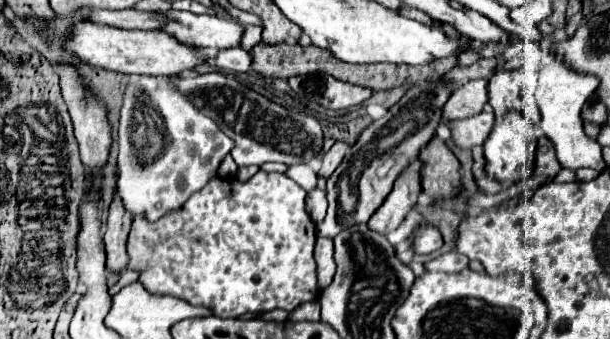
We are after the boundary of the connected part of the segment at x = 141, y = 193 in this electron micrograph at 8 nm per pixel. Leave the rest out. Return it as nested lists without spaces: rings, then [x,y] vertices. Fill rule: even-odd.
[[[131,77],[129,87],[125,91],[125,101],[121,107],[121,119],[119,119],[119,183],[117,193],[123,199],[125,209],[129,209],[133,215],[143,213],[149,221],[155,221],[163,215],[167,215],[173,209],[179,209],[191,193],[199,191],[215,173],[223,157],[231,151],[233,141],[211,121],[207,115],[203,115],[199,109],[191,105],[179,91],[175,91],[169,81],[159,81],[157,77],[139,77],[135,81]],[[139,91],[153,91],[153,109],[163,119],[165,133],[169,135],[169,143],[163,147],[163,151],[151,161],[141,163],[135,155],[137,147],[131,139],[133,135],[133,109],[137,103]]]

